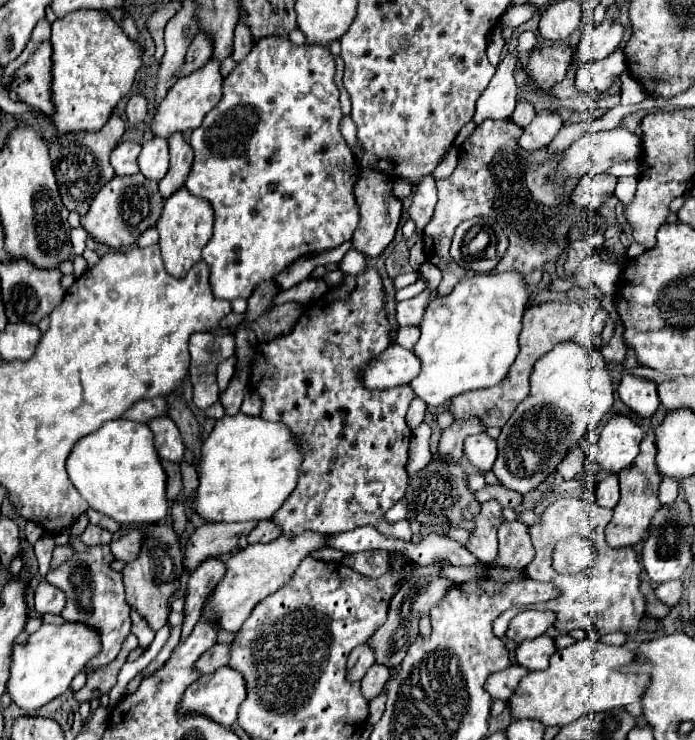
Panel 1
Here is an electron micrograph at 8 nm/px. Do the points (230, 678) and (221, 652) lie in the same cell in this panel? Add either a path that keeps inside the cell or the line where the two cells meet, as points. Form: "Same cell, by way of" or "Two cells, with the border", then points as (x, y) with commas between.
Two cells, with the border (202, 674), (214, 673), (215, 671), (217, 671), (217, 669), (223, 668), (225, 665), (229, 664)

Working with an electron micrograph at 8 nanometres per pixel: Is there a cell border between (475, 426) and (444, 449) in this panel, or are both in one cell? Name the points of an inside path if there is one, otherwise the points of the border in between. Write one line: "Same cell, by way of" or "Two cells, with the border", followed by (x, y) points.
Same cell, by way of (450, 442)

